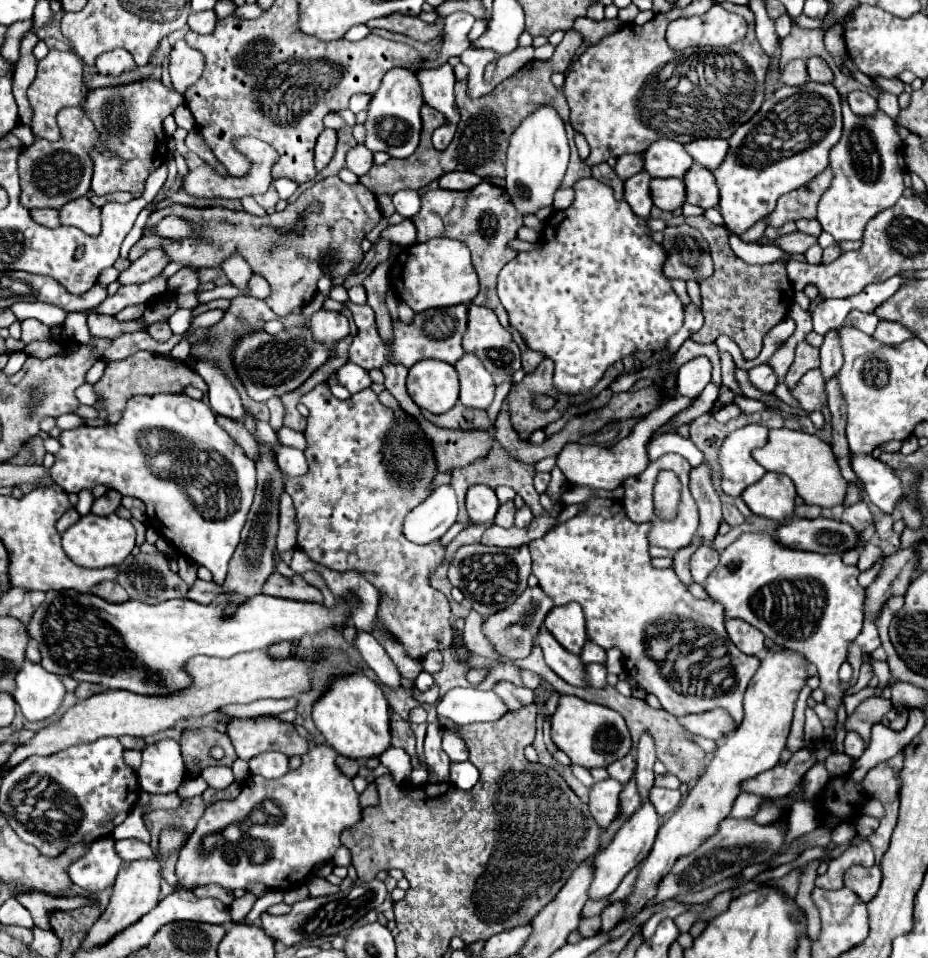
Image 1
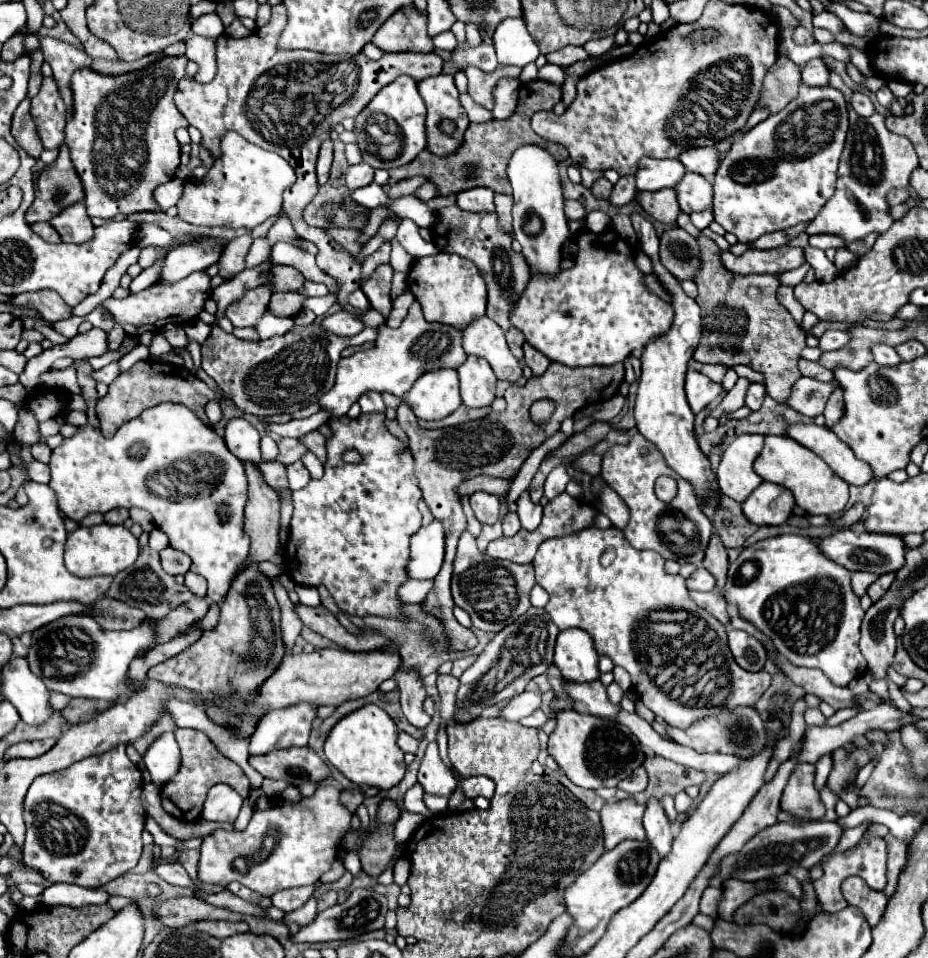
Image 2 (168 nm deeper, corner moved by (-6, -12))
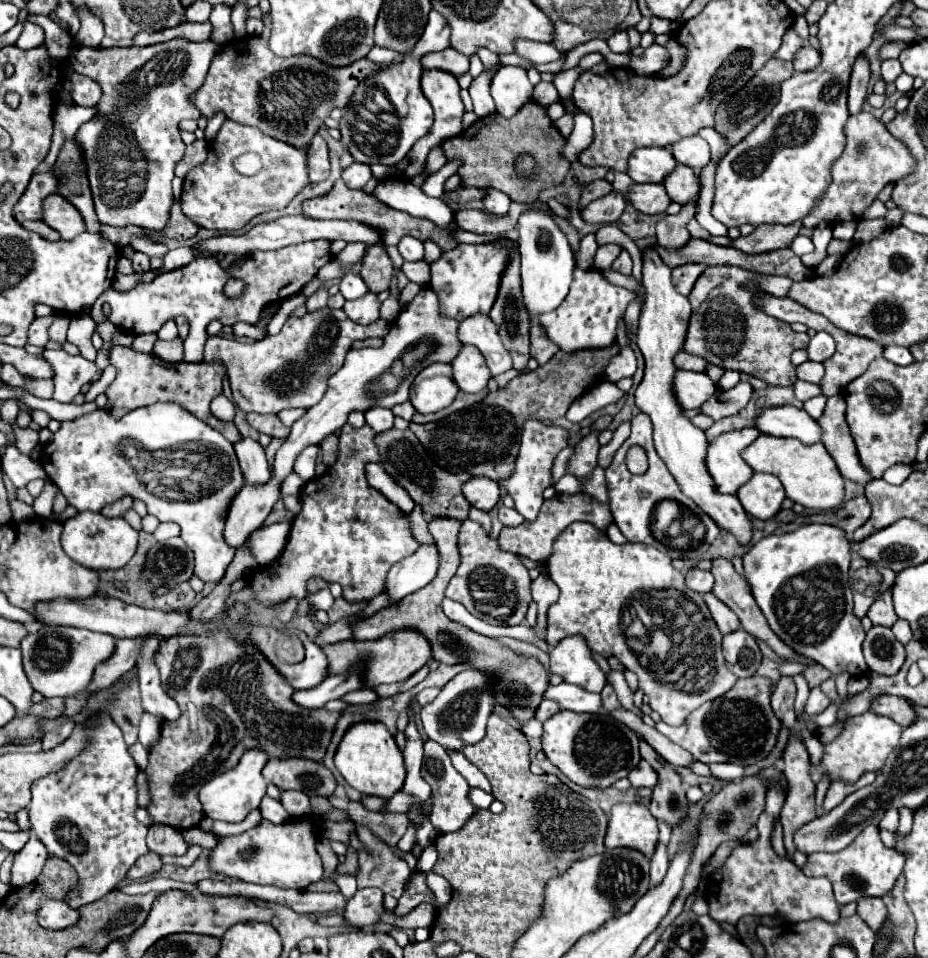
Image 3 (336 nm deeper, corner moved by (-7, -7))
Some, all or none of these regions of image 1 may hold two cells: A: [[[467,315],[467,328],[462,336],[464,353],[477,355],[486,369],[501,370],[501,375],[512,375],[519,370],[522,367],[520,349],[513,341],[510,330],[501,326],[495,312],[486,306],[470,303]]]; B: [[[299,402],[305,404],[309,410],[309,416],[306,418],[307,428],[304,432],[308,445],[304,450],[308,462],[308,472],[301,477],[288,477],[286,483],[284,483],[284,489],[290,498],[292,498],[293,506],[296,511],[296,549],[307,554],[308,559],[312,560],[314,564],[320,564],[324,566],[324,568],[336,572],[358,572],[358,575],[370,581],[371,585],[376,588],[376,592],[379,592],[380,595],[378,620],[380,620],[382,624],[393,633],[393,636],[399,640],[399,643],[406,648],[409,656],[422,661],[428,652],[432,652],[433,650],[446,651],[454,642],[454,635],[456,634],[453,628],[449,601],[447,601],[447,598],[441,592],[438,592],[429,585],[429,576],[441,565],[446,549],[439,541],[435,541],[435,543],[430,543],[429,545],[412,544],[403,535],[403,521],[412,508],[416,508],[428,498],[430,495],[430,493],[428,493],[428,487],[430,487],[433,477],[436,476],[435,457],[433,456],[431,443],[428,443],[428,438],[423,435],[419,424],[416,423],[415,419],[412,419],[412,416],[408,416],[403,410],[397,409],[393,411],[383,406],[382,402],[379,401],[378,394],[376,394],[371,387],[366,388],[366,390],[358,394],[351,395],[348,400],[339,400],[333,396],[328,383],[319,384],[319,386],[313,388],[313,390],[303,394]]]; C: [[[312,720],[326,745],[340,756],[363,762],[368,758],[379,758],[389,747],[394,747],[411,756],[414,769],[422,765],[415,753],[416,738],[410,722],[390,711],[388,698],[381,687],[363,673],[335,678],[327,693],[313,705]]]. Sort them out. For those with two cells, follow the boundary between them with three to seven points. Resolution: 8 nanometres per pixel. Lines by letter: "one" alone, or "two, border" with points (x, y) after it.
A: one
B: one
C: two, border (391, 712), (389, 714), (391, 746)

